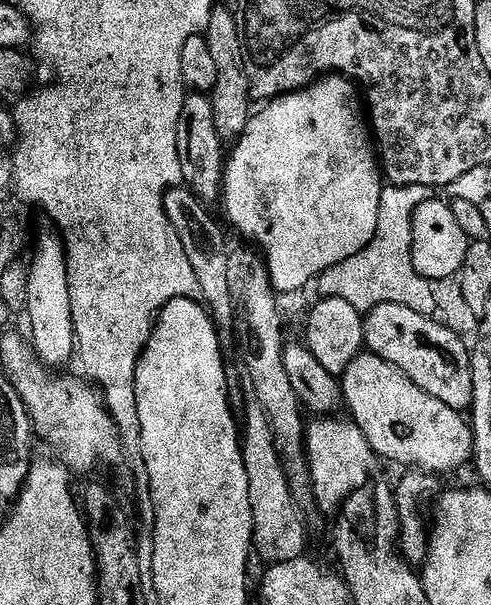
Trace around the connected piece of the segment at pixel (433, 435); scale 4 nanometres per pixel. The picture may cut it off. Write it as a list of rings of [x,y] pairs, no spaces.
[[[370,353],[358,355],[343,371],[341,386],[343,403],[351,410],[350,418],[365,433],[380,460],[392,459],[395,463],[404,463],[407,469],[415,468],[424,473],[455,471],[472,462],[475,453],[472,424],[460,412],[445,405],[445,401],[437,401],[437,397],[425,393],[425,389],[418,387],[404,371],[389,361]]]

